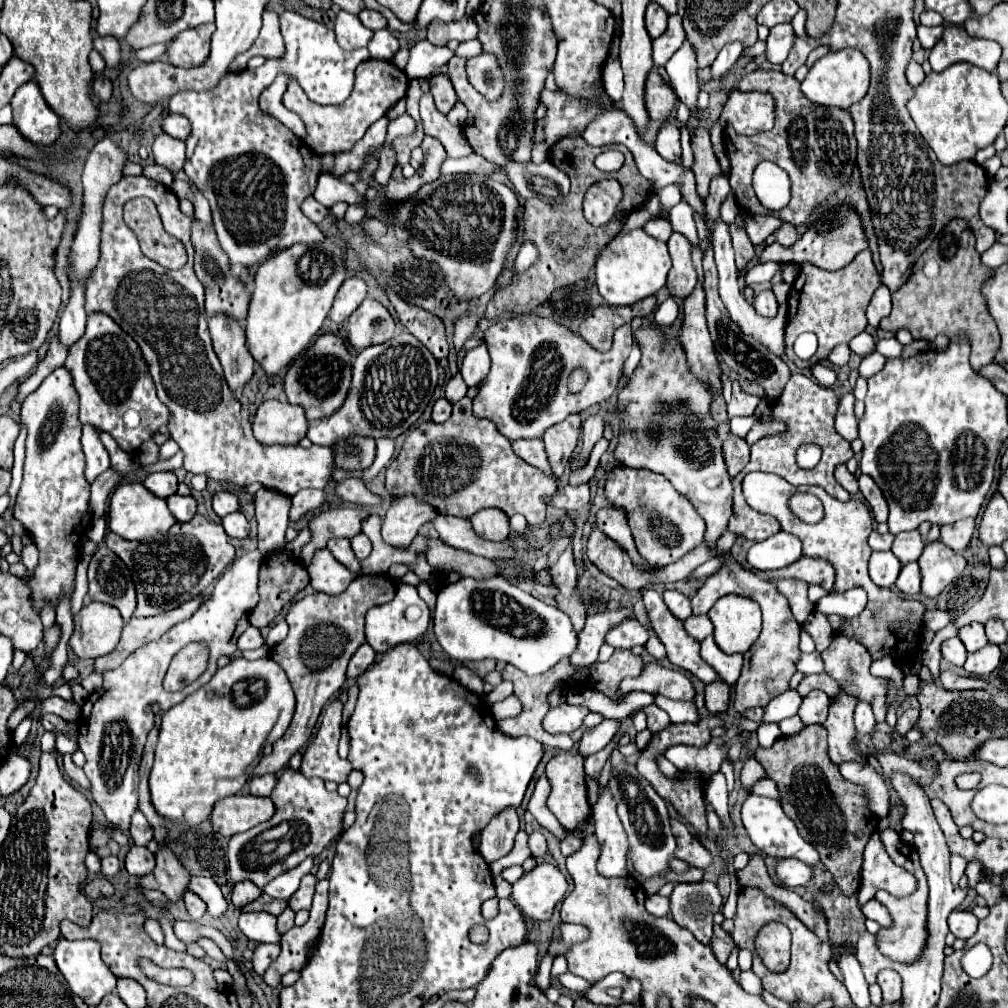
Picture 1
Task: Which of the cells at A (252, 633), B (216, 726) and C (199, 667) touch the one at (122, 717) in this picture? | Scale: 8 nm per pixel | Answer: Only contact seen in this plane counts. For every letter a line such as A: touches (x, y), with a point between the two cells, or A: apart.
A: touches (240, 635)
B: touches (192, 692)
C: touches (197, 677)

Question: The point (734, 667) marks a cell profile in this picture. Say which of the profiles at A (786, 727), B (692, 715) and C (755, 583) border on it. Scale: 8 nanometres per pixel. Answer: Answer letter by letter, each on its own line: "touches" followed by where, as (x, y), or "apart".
A: apart
B: apart
C: touches (741, 670)

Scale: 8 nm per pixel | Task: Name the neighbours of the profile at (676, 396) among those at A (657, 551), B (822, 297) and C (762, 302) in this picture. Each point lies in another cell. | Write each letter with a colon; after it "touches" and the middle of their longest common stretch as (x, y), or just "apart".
A: touches (676, 491)
B: apart
C: apart

